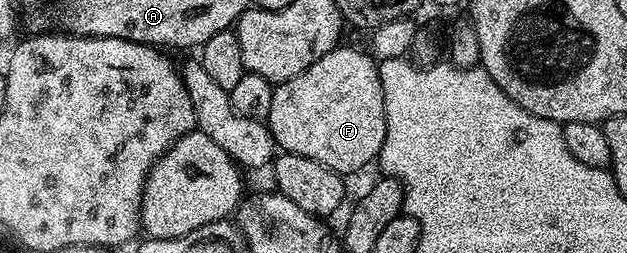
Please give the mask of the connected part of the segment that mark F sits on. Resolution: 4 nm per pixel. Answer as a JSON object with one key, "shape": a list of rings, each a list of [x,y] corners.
{"shape":[[[339,44],[337,49],[328,51],[328,55],[320,55],[320,59],[300,71],[300,75],[277,82],[268,118],[270,133],[279,150],[304,155],[304,159],[316,159],[316,163],[343,175],[354,173],[365,165],[373,166],[384,147],[386,134],[384,87],[378,74],[379,62],[365,48],[353,49],[346,44]]]}

